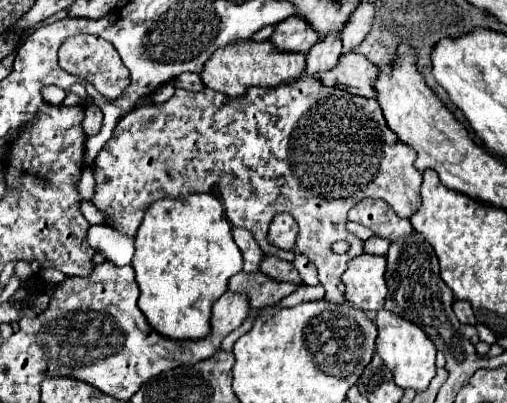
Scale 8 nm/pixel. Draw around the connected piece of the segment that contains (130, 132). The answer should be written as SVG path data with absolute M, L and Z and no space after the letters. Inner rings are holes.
M308 74L288 86L276 86L276 90L252 88L244 98L228 98L210 88L200 92L178 88L168 102L136 106L120 118L112 138L96 158L96 196L92 202L106 212L118 232L134 236L146 212L146 200L148 206L152 206L152 202L160 198L182 198L196 192L216 194L226 206L228 222L250 230L264 254L288 262L292 262L296 254L304 254L318 270L318 280L326 290L324 298L342 304L346 300L338 290L338 278L348 268L348 262L364 252L364 240L346 228L348 210L370 196L386 200L400 218L410 218L420 206L422 184L422 174L414 168L414 160L414 150L408 150L386 126L376 98L362 98L328 88ZM280 212L292 214L300 228L294 250L280 250L268 242L268 226ZM338 240L350 244L346 254L332 252L332 244Z

